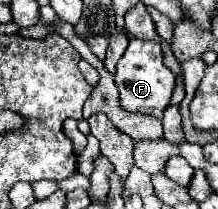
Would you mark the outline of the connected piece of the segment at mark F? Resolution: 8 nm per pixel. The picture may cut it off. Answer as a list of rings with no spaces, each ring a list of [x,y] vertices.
[[[132,37],[122,59],[116,65],[114,83],[120,91],[120,105],[132,113],[146,113],[162,119],[162,111],[170,105],[176,75],[164,65],[162,45],[158,41],[146,41]]]

